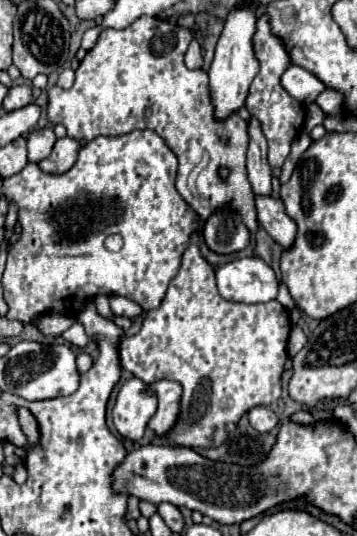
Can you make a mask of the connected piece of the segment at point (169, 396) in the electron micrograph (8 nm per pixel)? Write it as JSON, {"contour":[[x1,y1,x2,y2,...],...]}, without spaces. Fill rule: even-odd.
{"contour":[[156,381,150,385,154,393,158,393,158,411,150,419,148,427,154,429,156,435,168,435,172,427,176,425,178,413,180,413,180,397,182,397,182,385,178,381]]}

